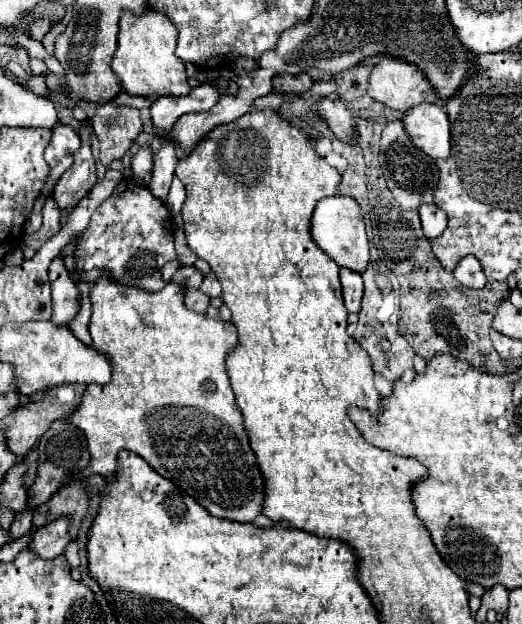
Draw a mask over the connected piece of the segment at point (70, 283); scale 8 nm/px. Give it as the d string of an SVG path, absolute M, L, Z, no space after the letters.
M58 254L50 264L50 284L52 284L52 322L56 326L66 326L80 310L80 294L78 288L64 264L64 256Z

